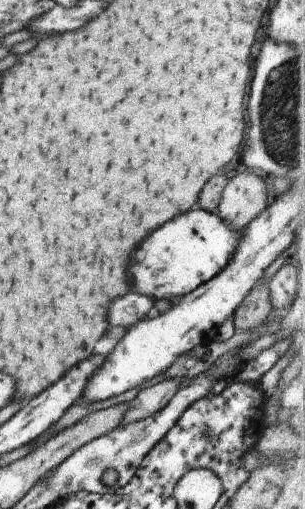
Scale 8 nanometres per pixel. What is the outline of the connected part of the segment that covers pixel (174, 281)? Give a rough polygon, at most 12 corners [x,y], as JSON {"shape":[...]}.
{"shape":[[193,208],[131,252],[135,292],[184,297],[230,263],[241,236]]}

